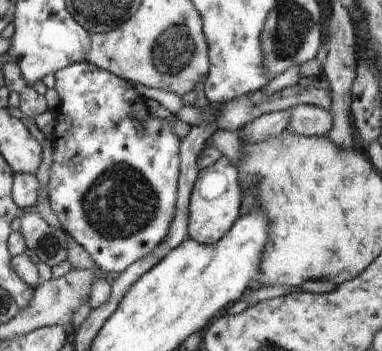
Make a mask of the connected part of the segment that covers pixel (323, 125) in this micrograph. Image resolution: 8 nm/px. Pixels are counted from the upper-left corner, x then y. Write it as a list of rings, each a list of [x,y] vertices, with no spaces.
[[[298,105],[289,110],[291,121],[287,131],[307,137],[322,137],[332,131],[332,113],[314,105]]]

